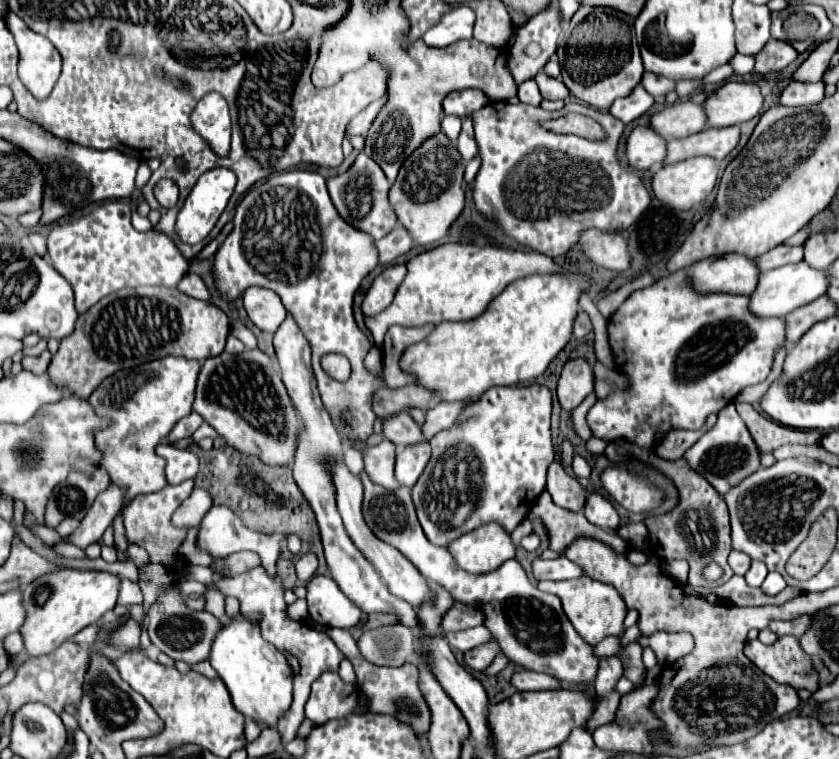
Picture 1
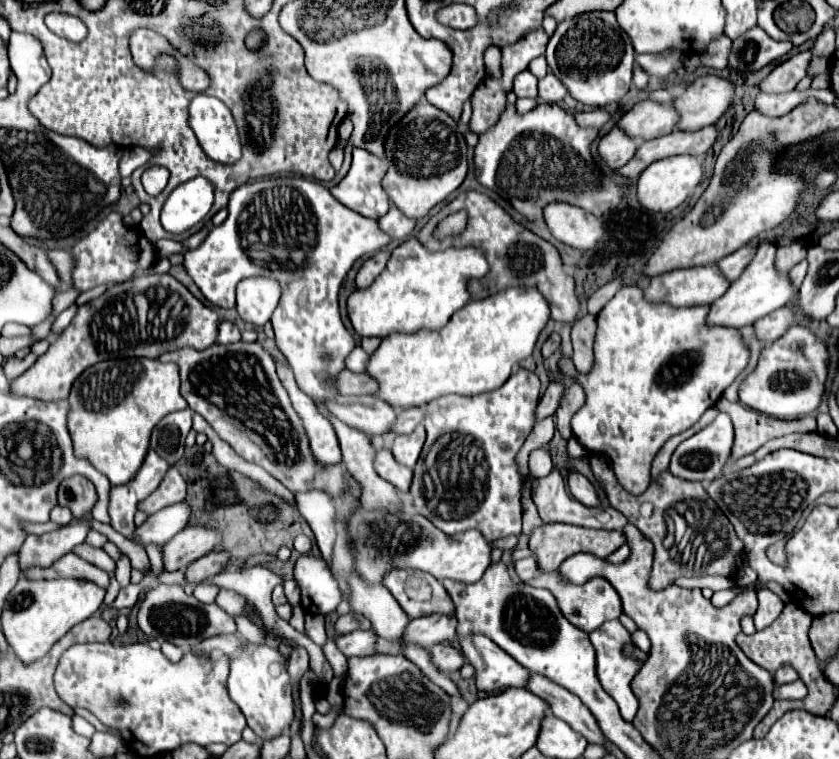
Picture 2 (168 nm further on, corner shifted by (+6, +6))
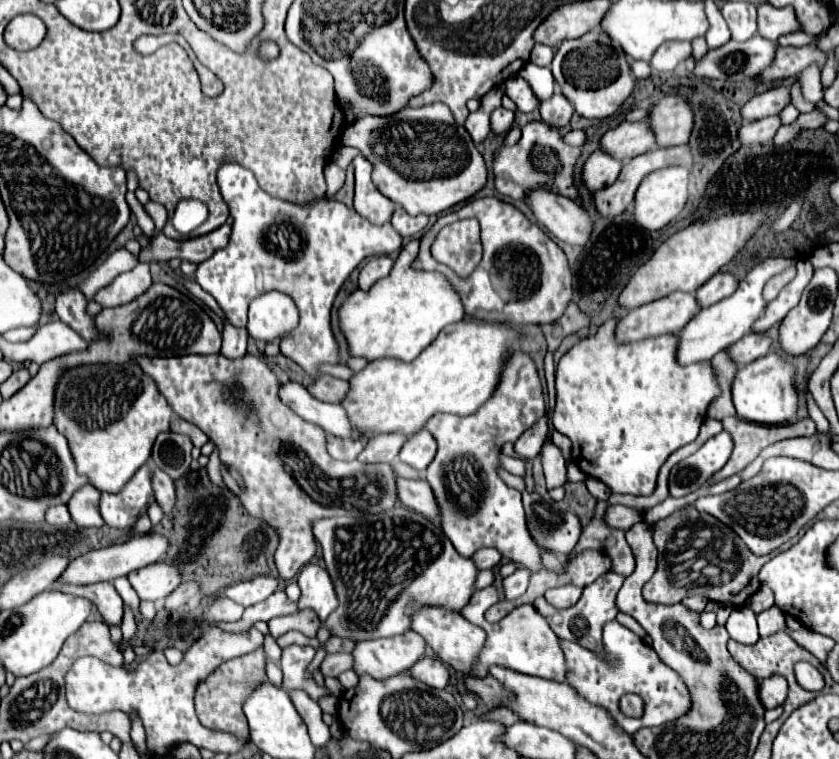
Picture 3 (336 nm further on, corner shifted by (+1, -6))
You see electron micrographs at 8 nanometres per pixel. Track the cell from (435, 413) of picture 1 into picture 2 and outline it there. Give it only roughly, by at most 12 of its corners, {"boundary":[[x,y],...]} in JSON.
{"boundary":[[423,407],[399,411],[393,433],[411,433],[423,421]]}

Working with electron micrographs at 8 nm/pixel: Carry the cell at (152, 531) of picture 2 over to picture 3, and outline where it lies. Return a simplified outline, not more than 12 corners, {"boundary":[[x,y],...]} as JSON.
{"boundary":[[162,535],[134,537],[76,557],[56,579],[88,585],[156,563]]}

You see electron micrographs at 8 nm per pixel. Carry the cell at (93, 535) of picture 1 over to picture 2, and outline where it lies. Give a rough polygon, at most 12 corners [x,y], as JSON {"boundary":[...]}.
{"boundary":[[91,513],[45,535],[27,535],[19,565],[49,567],[85,541]]}

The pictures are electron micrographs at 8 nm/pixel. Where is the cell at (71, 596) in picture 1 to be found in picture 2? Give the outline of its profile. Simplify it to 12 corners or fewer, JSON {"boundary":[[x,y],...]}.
{"boundary":[[19,577],[1,615],[23,663],[91,617],[105,589],[87,579]]}

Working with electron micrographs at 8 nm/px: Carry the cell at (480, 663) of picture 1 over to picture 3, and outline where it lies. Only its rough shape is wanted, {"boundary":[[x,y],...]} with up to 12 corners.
{"boundary":[[424,657],[408,671],[428,687],[444,689],[448,667],[438,657]]}

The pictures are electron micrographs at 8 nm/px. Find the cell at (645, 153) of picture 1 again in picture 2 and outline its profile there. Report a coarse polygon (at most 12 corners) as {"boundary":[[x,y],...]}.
{"boundary":[[613,127],[599,143],[611,169],[633,159],[637,141]]}

